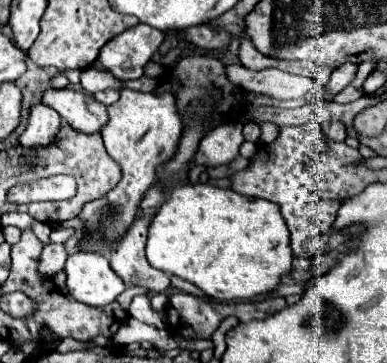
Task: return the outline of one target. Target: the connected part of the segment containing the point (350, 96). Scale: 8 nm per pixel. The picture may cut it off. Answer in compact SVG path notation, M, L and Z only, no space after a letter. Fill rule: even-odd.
M346 86L340 94L336 94L336 102L352 102L352 100L356 100L356 98L360 98L364 92L362 90L358 90L358 88L354 88L354 86Z

